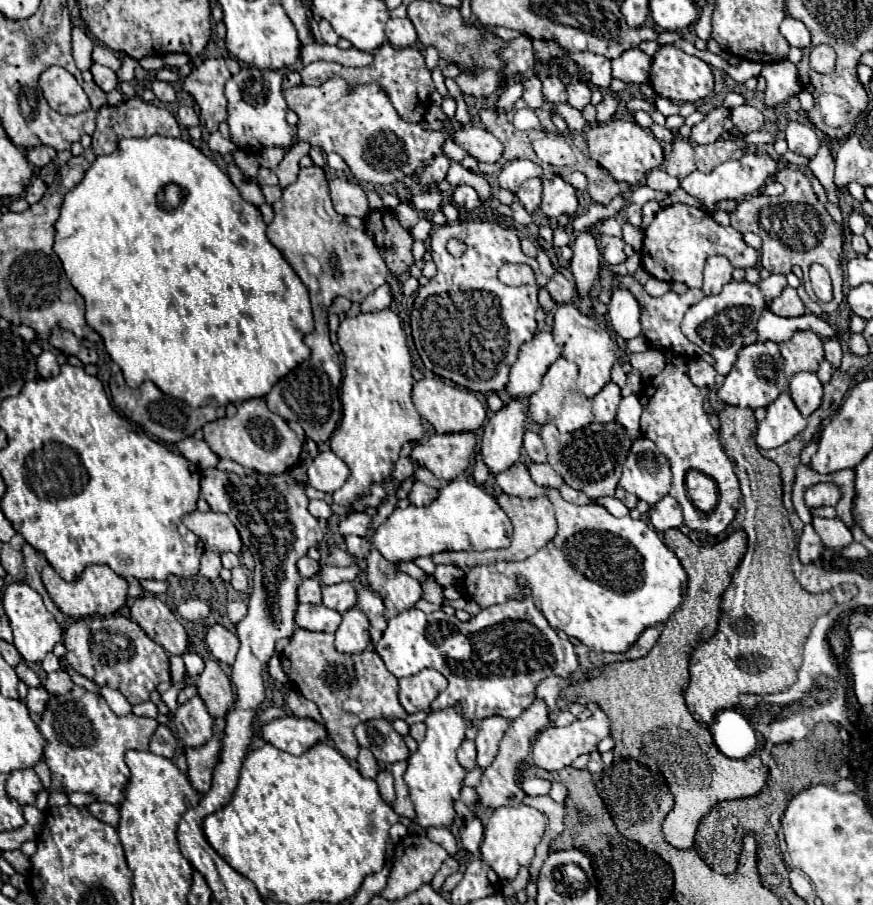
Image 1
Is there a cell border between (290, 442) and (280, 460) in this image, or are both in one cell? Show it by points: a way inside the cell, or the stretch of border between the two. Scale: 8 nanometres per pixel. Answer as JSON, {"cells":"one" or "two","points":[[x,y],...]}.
{"cells":"one","points":[[282,451]]}

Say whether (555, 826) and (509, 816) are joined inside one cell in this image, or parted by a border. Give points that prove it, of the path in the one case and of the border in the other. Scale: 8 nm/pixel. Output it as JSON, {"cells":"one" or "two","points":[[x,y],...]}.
{"cells":"two","points":[[522,804],[537,809],[548,818],[545,833],[535,850],[535,859],[529,866]]}

